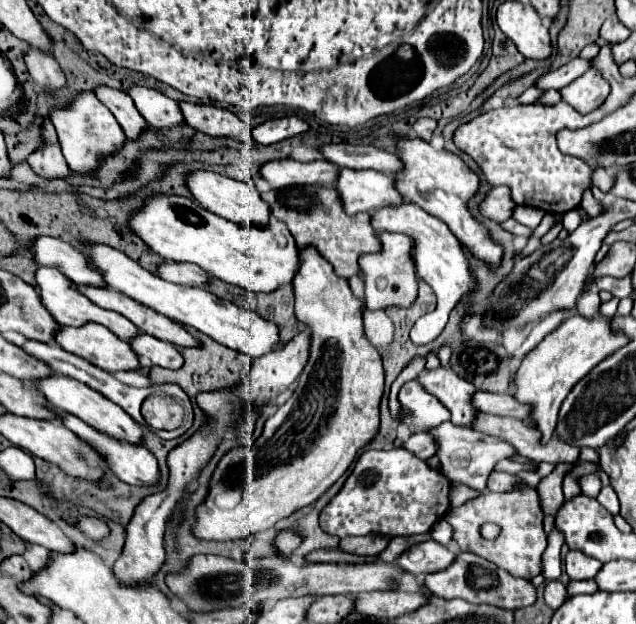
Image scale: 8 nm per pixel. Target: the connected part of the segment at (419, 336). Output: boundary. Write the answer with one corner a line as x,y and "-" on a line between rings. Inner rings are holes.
403,200
401,204
385,206
381,210
369,212
369,214
371,214
373,228
377,232
379,230
399,232
399,234
409,234
409,238
413,238
413,264
417,266
419,278
423,278
435,290
437,308
433,312
421,316
413,324
413,330
409,336
411,336
411,342
415,342
415,344
427,344
441,334
441,330
445,328
447,316
449,316
451,308
457,304
457,300
467,296
473,290
473,278
469,274
469,264
461,250
461,242
451,234
449,226
445,222
441,222
439,218
421,210
413,202

